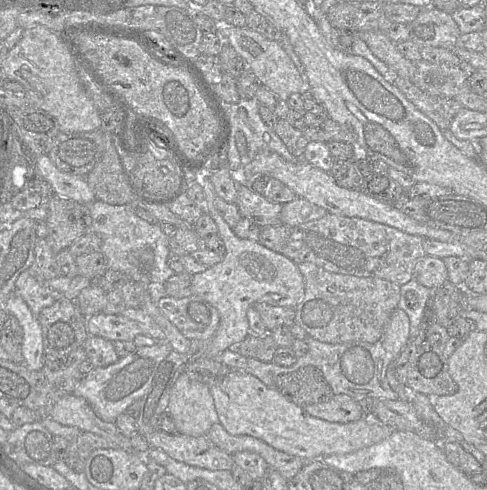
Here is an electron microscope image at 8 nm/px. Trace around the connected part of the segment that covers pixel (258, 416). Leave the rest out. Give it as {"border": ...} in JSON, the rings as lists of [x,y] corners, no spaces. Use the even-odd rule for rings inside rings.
{"border":[[[232,369],[223,378],[209,384],[219,423],[230,435],[252,436],[276,450],[306,461],[369,447],[385,440],[394,431],[390,426],[370,417],[349,423],[328,422],[313,417],[305,409],[289,401],[275,387],[266,386],[244,371]]]}

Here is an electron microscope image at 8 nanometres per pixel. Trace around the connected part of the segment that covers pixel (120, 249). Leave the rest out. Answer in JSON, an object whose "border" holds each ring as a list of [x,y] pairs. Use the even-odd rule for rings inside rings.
{"border":[[[95,199],[89,206],[92,217],[89,230],[101,239],[100,251],[106,257],[107,269],[124,272],[131,280],[145,283],[150,298],[155,302],[167,296],[166,282],[175,272],[167,263],[170,253],[168,236],[163,232],[159,223],[150,223],[141,219],[136,215],[131,204],[113,205]],[[143,247],[150,247],[154,251],[154,266],[149,276],[139,267],[138,250]]]}

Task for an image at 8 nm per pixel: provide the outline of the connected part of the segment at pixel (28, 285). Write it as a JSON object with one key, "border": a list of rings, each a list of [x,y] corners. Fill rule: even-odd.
{"border":[[[28,270],[23,271],[15,282],[14,294],[24,299],[31,312],[37,316],[40,311],[51,306],[56,295],[43,283],[39,283]]]}

